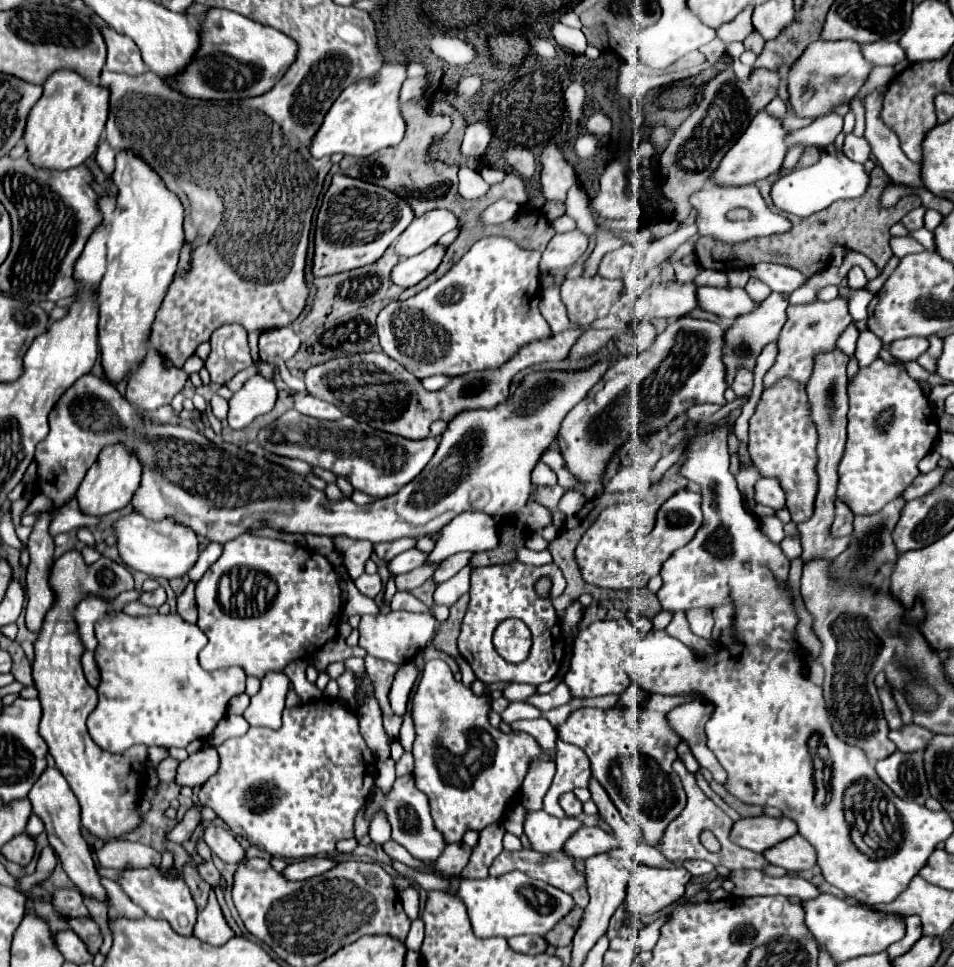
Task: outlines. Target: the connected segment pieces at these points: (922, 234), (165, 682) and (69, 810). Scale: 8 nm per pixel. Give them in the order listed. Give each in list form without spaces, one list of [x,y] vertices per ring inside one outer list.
[[[920,228],[920,230],[916,230],[916,232],[910,232],[910,236],[914,238],[914,240],[918,240],[926,250],[936,250],[936,244],[934,244],[934,234],[930,232],[930,230],[926,230],[926,228]]]
[[[120,612],[114,616],[104,616],[96,624],[96,638],[96,664],[100,668],[102,680],[96,688],[98,706],[90,712],[86,726],[90,738],[106,752],[122,754],[134,744],[186,748],[194,740],[210,738],[216,724],[226,716],[230,698],[244,694],[246,674],[240,666],[206,672],[198,664],[198,652],[204,648],[206,636],[196,624],[184,622],[178,614],[152,614],[146,618],[132,618]]]
[[[46,768],[44,774],[32,786],[28,800],[32,804],[32,812],[36,816],[40,816],[40,820],[44,822],[46,834],[48,834],[48,842],[54,848],[54,852],[58,854],[58,858],[62,862],[62,868],[66,870],[68,878],[78,886],[80,892],[96,896],[100,900],[106,900],[108,898],[106,890],[100,884],[100,878],[98,878],[96,868],[94,868],[92,854],[90,854],[88,844],[84,842],[82,832],[80,832],[80,804],[78,804],[76,796],[70,792],[70,786],[64,780],[64,776],[60,774],[60,770]]]

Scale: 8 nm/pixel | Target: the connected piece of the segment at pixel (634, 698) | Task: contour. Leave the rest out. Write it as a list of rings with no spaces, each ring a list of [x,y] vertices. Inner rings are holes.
[[[632,684],[632,686],[620,696],[620,704],[622,704],[622,706],[628,706],[628,708],[632,708],[632,706],[642,706],[646,700],[648,700],[648,692],[640,690],[636,684]]]

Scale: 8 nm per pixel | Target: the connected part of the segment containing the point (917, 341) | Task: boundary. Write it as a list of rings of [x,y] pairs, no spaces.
[[[902,338],[902,340],[890,342],[886,348],[896,360],[910,362],[910,360],[916,360],[916,356],[920,356],[928,348],[928,340],[926,338]]]

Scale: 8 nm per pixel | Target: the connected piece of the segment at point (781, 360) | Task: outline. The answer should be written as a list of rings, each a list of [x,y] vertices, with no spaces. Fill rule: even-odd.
[[[836,298],[832,302],[816,302],[816,304],[800,304],[788,308],[788,320],[780,332],[778,338],[778,356],[774,366],[764,376],[764,388],[774,386],[780,378],[790,378],[800,384],[808,384],[812,372],[814,372],[814,360],[818,354],[834,352],[836,340],[846,330],[846,326],[852,322],[848,314],[848,306],[842,298]],[[816,344],[822,344],[820,350],[816,350]]]

